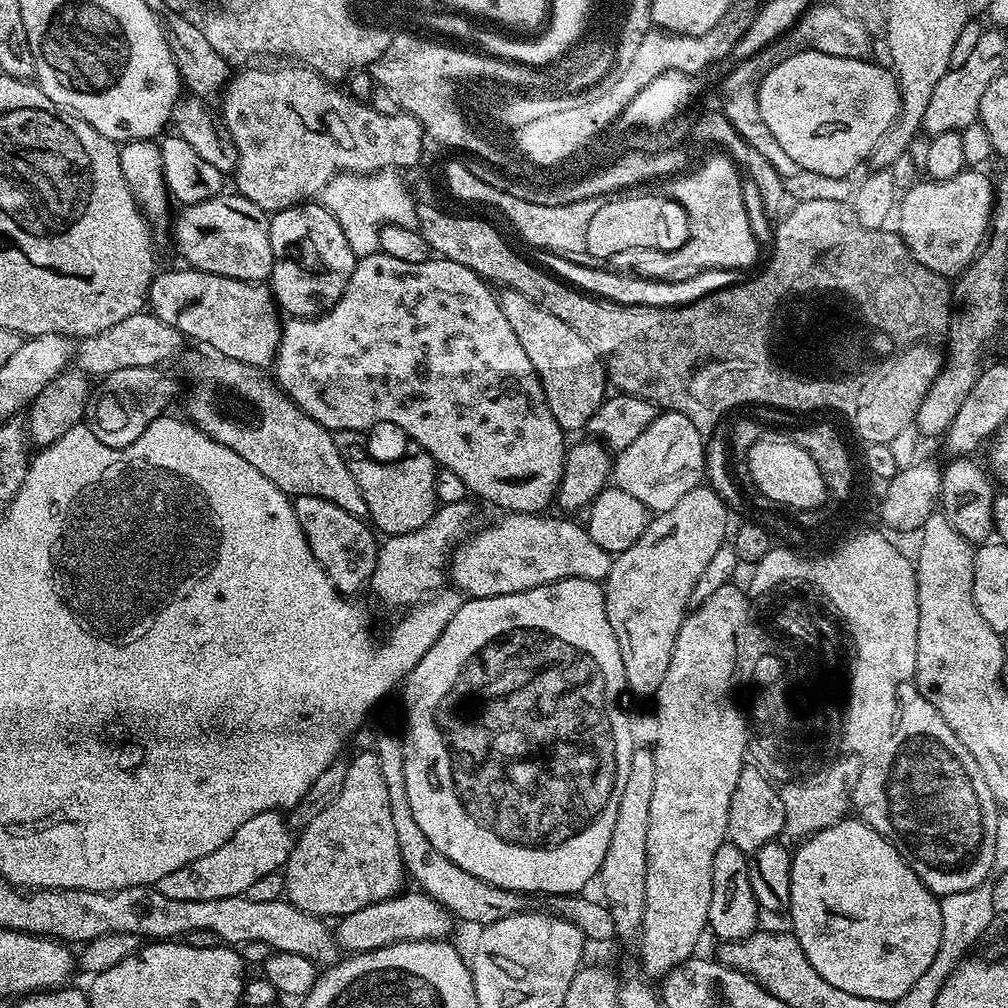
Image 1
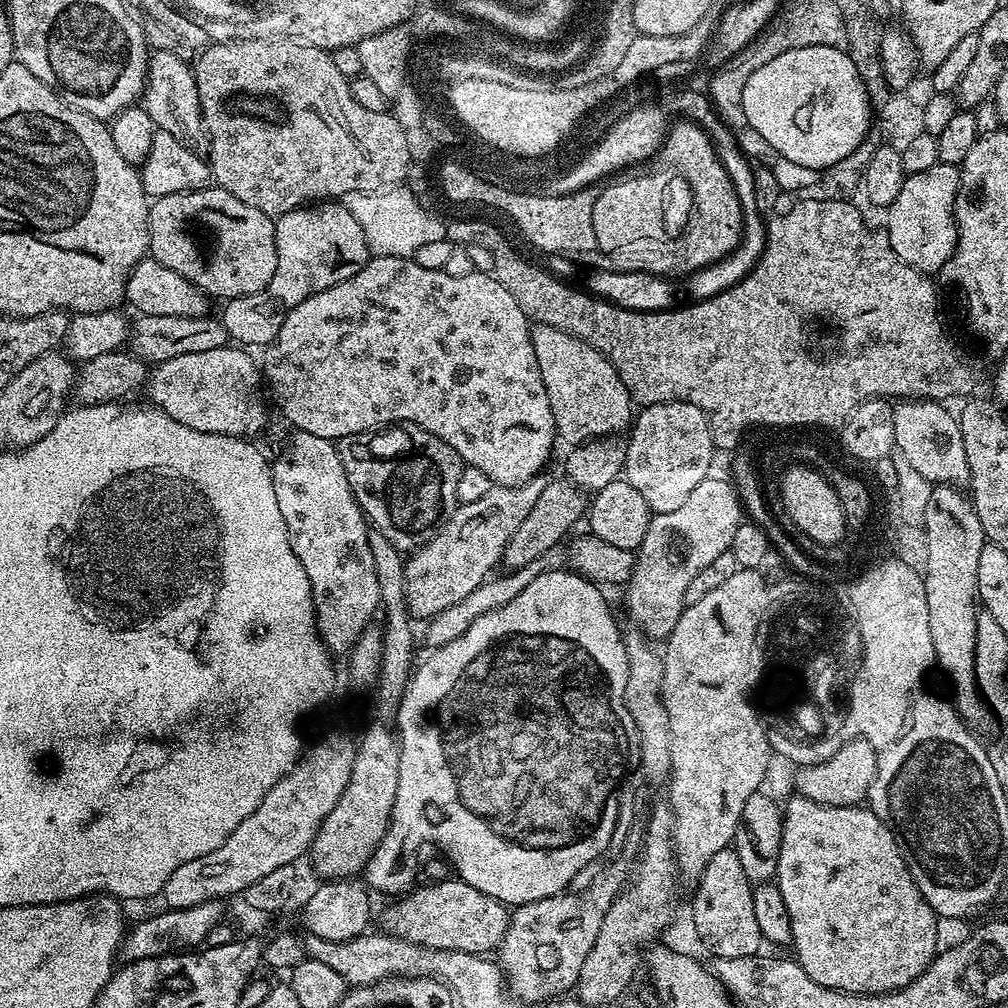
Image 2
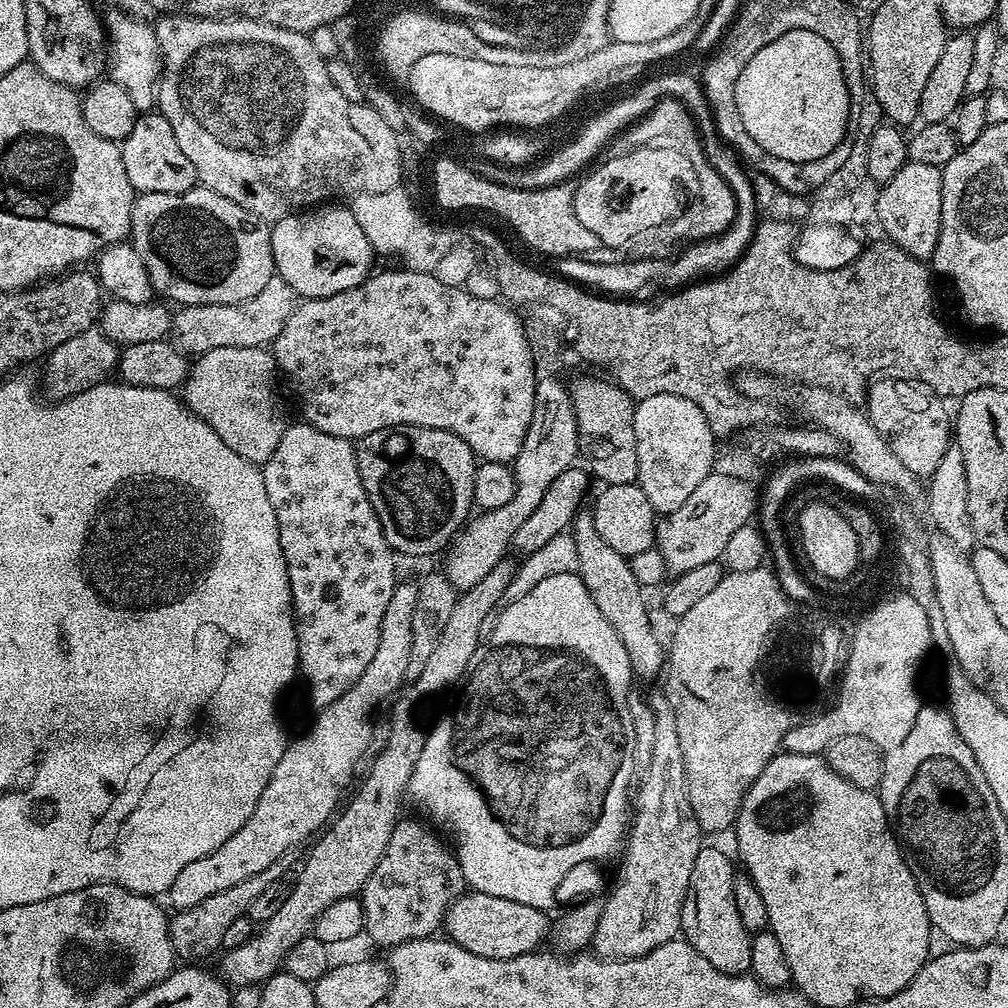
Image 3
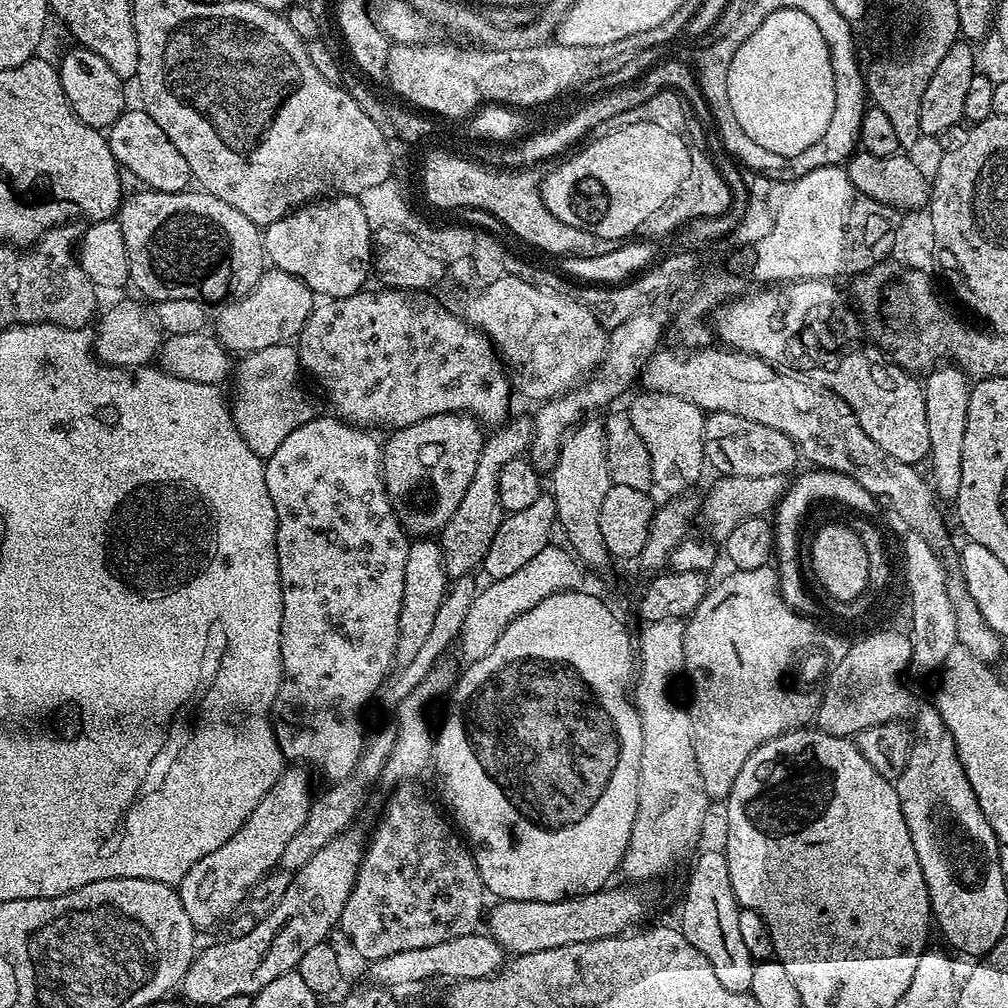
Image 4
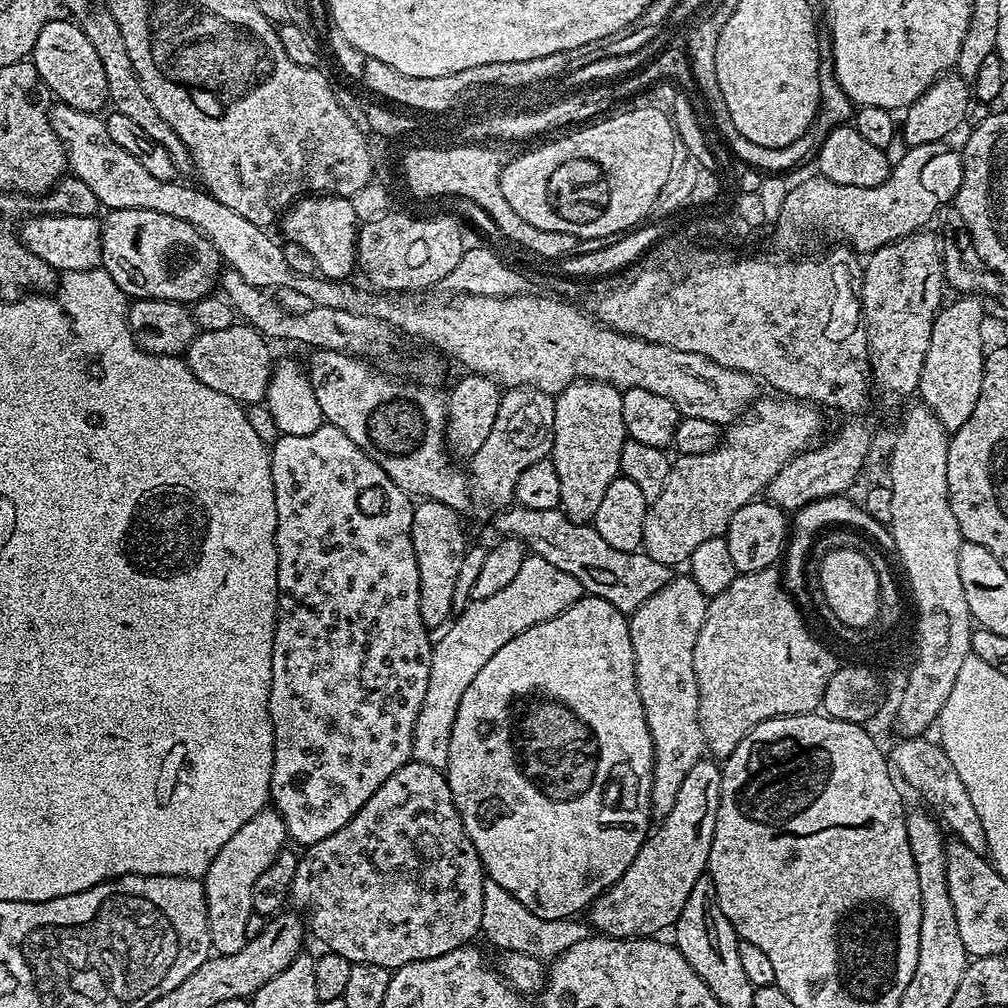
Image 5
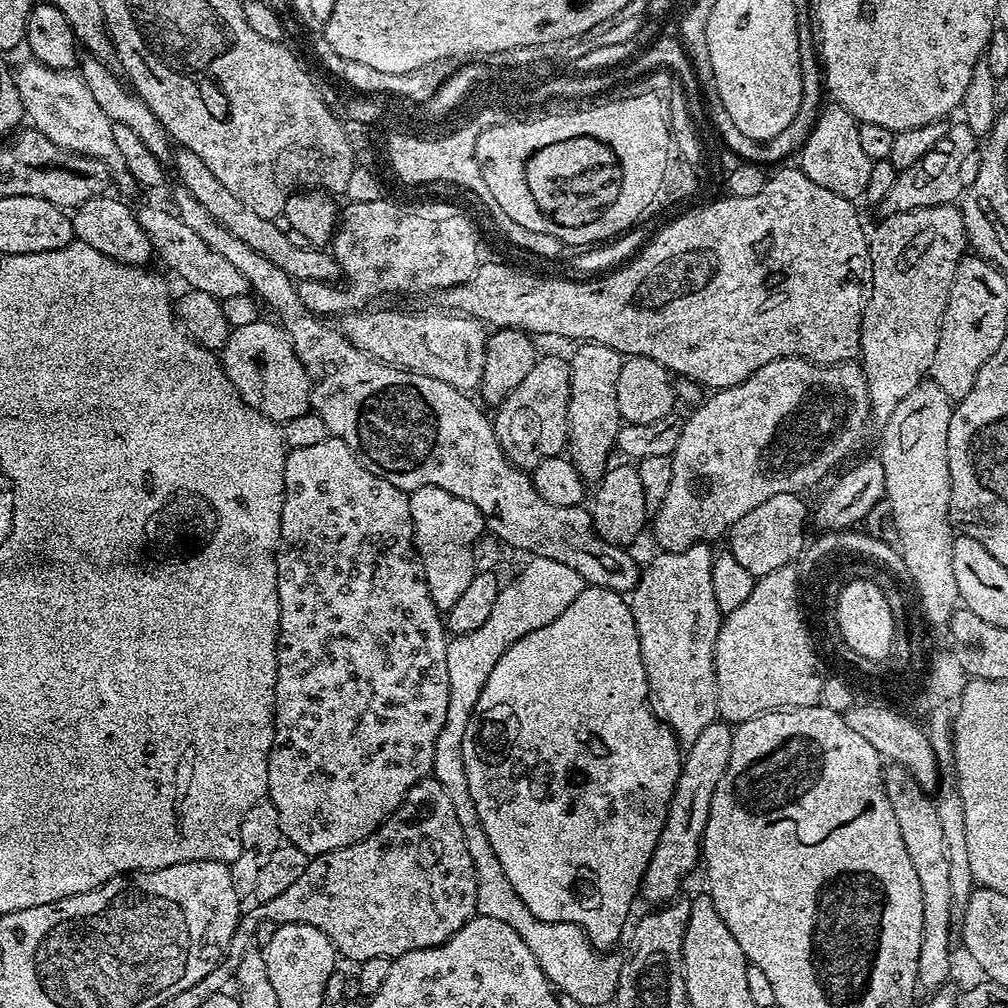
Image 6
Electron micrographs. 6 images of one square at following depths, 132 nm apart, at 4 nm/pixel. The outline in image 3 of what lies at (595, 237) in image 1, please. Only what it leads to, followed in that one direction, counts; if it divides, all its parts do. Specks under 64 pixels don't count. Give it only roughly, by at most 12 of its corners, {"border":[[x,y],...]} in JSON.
{"border":[[673,148],[597,163],[574,212],[603,247],[681,216],[696,171]]}

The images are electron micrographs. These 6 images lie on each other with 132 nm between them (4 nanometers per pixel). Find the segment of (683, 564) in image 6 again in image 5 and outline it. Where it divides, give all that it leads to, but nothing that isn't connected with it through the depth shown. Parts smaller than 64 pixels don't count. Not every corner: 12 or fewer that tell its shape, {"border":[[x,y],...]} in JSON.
{"border":[[673,575],[628,621],[653,817],[706,756],[694,642],[709,597]]}

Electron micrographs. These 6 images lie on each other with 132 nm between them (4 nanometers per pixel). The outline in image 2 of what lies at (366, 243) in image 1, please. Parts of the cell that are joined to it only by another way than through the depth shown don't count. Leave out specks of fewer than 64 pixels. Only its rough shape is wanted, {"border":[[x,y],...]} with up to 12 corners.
{"border":[[408,192],[342,203],[372,256],[415,257],[441,226]]}

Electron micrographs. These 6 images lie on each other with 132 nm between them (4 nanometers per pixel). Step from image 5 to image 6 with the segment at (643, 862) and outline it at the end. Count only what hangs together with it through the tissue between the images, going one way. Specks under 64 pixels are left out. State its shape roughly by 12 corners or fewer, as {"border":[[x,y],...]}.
{"border":[[717,718],[683,753],[642,896],[669,904],[698,868],[730,762]]}

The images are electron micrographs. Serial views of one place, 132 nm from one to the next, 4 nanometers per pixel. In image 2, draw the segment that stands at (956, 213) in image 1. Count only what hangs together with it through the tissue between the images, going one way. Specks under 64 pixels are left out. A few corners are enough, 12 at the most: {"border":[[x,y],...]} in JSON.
{"border":[[960,169],[905,175],[886,210],[903,264],[939,273],[956,249]]}

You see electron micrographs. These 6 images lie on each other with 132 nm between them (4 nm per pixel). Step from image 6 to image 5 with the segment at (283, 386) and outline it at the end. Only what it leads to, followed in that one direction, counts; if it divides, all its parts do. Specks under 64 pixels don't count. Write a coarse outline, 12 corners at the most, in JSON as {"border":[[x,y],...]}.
{"border":[[251,324],[200,332],[188,369],[245,406],[265,399],[274,357]]}

